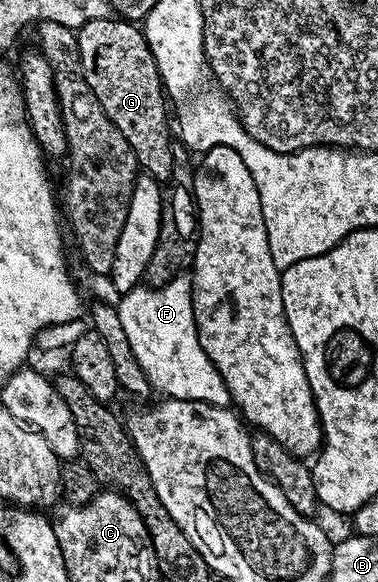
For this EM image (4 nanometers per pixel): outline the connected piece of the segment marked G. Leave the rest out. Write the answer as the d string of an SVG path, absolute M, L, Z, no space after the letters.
M122 17L94 19L78 28L77 34L83 79L97 101L101 101L101 109L105 109L109 121L129 141L129 149L133 149L142 174L153 177L160 185L166 184L175 173L171 152L173 131L167 128L169 103L146 35L134 22Z

